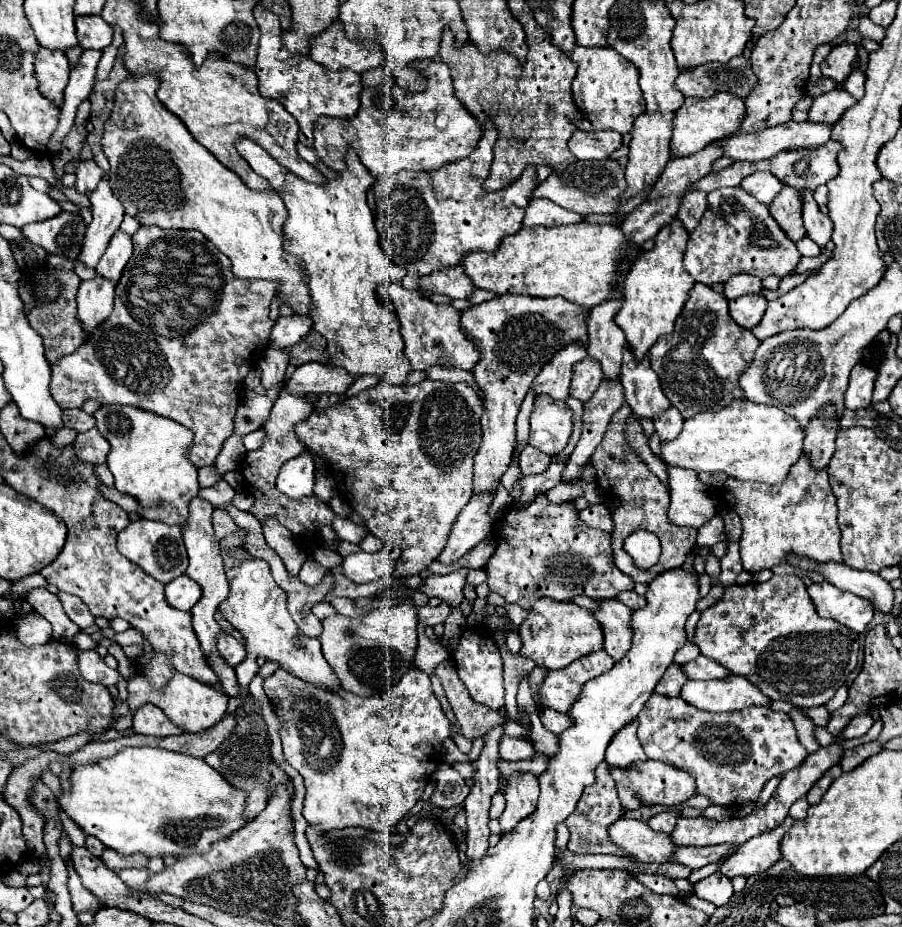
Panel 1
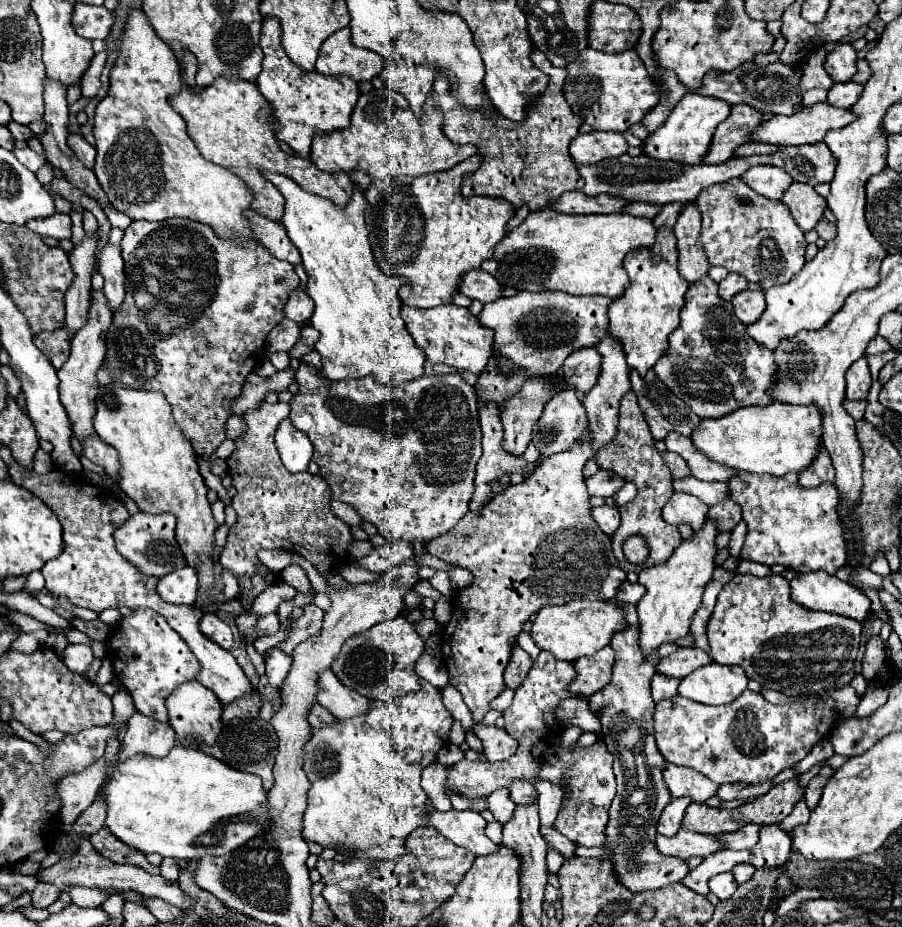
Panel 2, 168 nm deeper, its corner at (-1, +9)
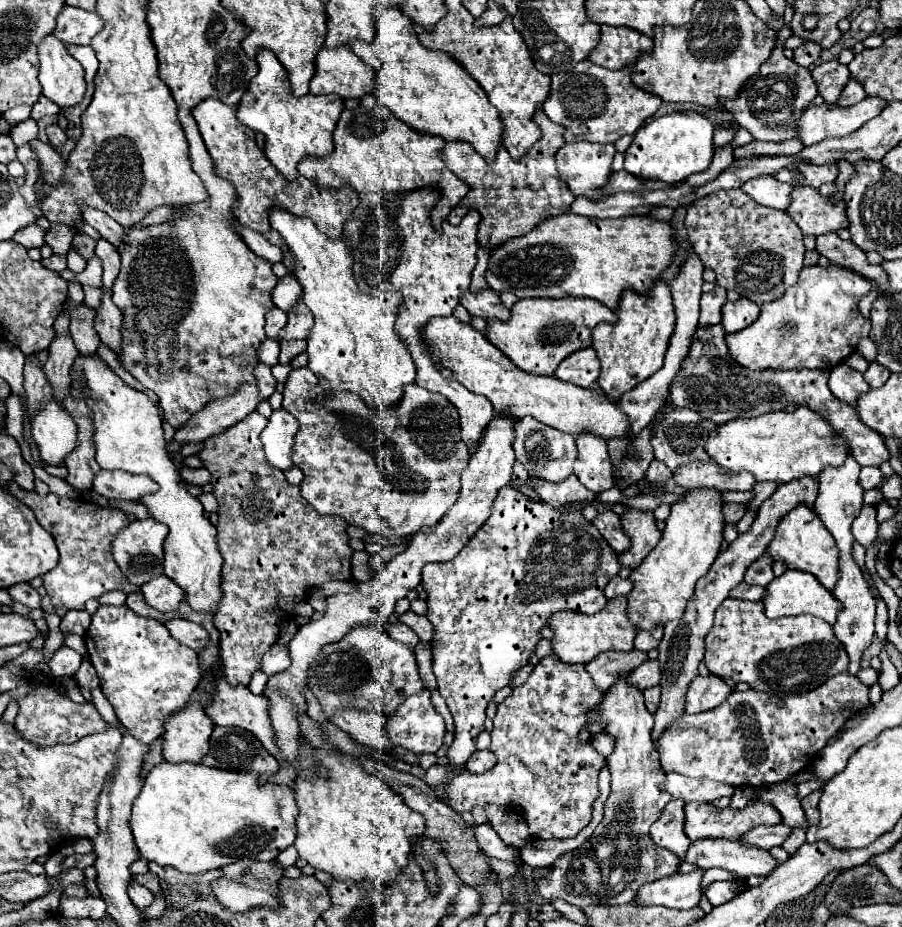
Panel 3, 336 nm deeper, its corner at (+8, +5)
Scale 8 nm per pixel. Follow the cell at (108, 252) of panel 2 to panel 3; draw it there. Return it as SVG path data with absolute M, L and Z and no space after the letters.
M103 293L103 305L97 309L95 329L99 333L101 343L115 353L121 351L121 323L123 323L121 311L111 301L111 295Z

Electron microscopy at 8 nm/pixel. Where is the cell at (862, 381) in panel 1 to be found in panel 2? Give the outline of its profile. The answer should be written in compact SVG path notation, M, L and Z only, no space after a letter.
M858 359L846 371L846 397L848 399L866 399L870 391L870 367L866 359Z

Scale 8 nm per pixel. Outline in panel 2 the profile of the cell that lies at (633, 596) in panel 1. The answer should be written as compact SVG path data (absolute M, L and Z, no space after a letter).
M624 581L616 593L618 601L626 601L626 603L638 603L642 599L642 595L646 593L646 589L640 583L628 583Z

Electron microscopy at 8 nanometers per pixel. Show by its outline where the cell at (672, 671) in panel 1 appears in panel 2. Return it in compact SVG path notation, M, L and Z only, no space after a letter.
M654 673L654 677L652 677L652 699L660 701L660 699L674 697L678 693L678 683L680 683L680 679L670 679L670 675Z

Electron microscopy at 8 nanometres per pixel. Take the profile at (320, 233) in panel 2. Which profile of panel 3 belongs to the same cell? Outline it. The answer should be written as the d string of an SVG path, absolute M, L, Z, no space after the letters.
M275 207L269 213L271 227L281 233L293 255L297 257L295 263L295 277L301 283L305 295L303 301L311 309L315 317L315 325L311 329L311 335L307 339L307 355L309 355L309 369L319 377L319 385L325 391L331 393L355 393L361 397L363 403L367 403L375 411L389 411L389 407L395 407L403 397L403 387L407 383L415 381L415 363L411 359L411 353L403 339L395 331L397 311L402 302L401 293L397 291L382 292L379 297L369 297L357 289L357 283L353 279L353 259L349 255L349 247L343 243L343 239L327 239L313 221L295 217L279 207Z

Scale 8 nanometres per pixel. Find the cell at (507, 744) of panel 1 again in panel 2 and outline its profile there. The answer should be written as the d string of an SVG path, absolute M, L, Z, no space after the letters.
M474 724L474 733L484 745L484 753L488 761L504 761L514 755L518 749L518 743L514 743L514 737L508 735L506 729L500 729L496 725Z

